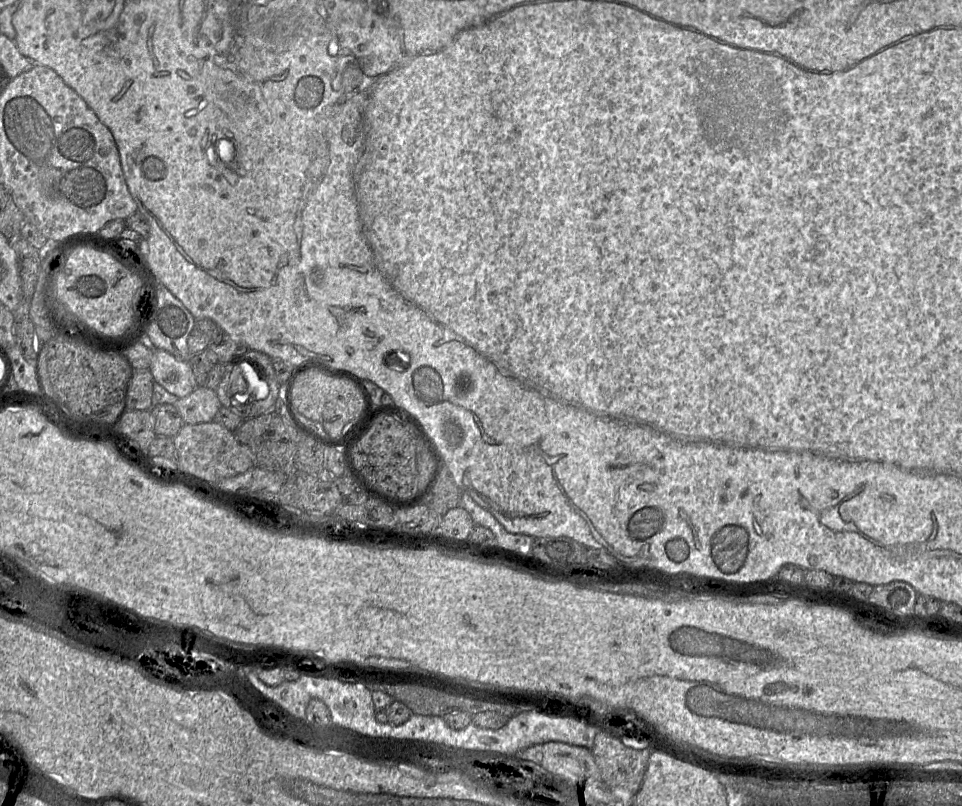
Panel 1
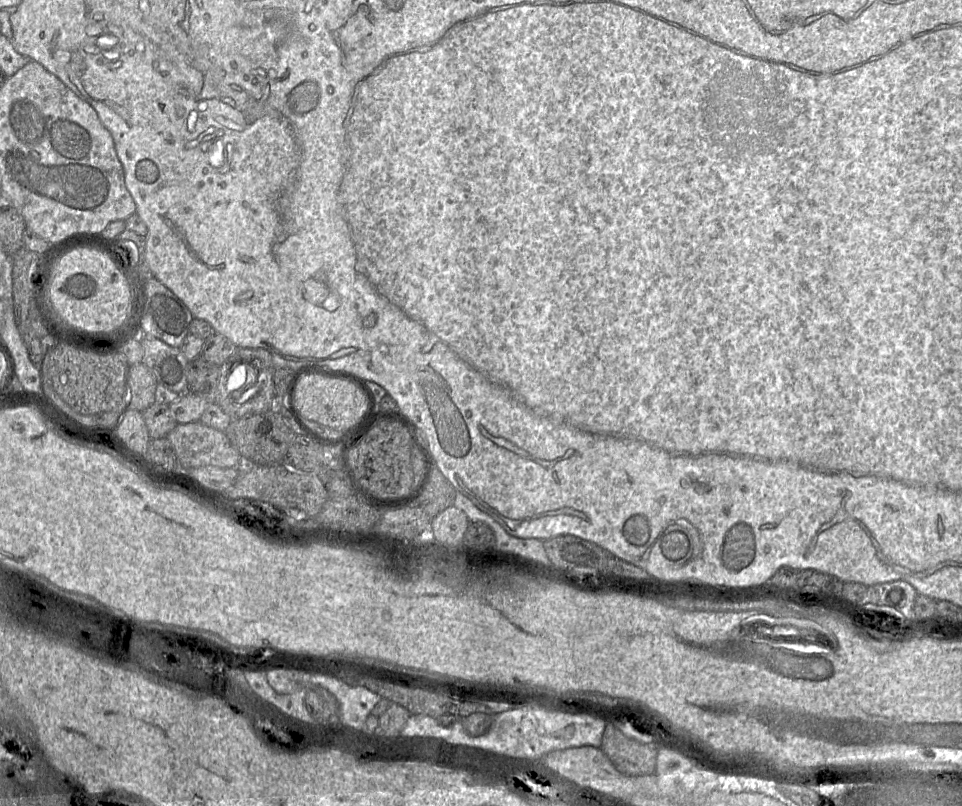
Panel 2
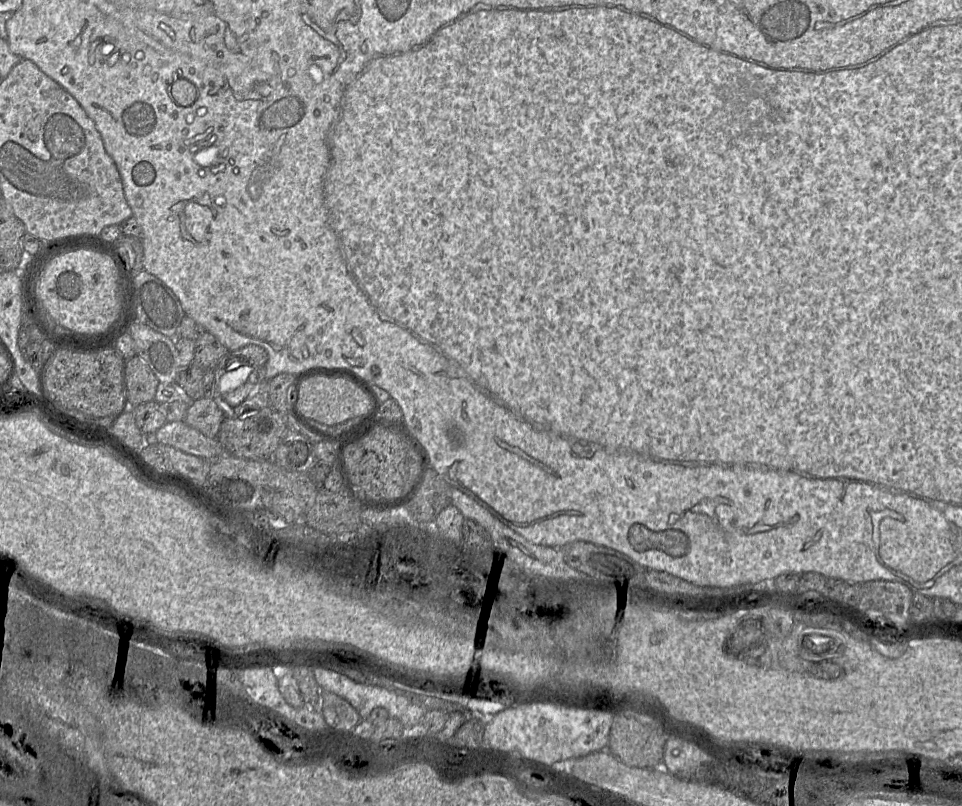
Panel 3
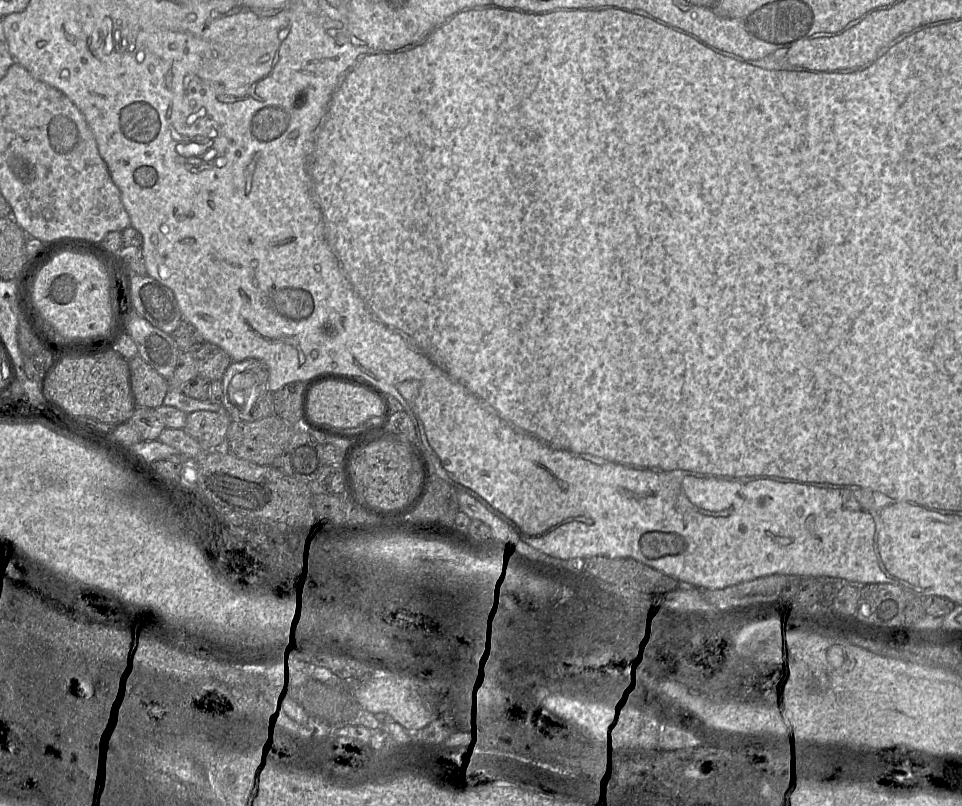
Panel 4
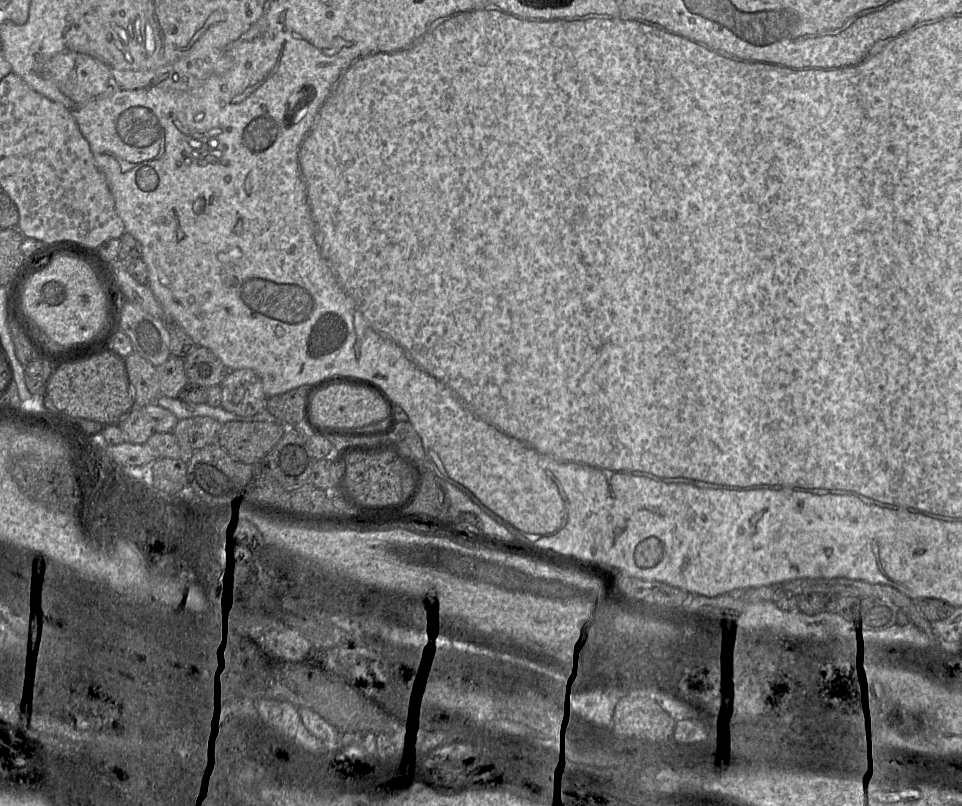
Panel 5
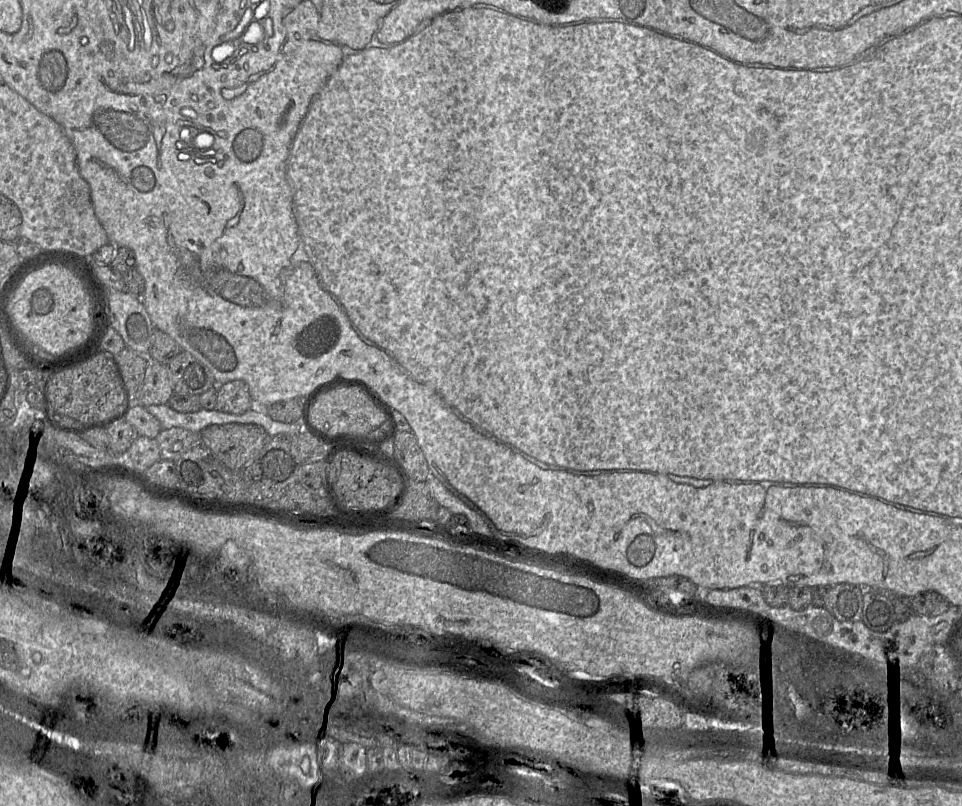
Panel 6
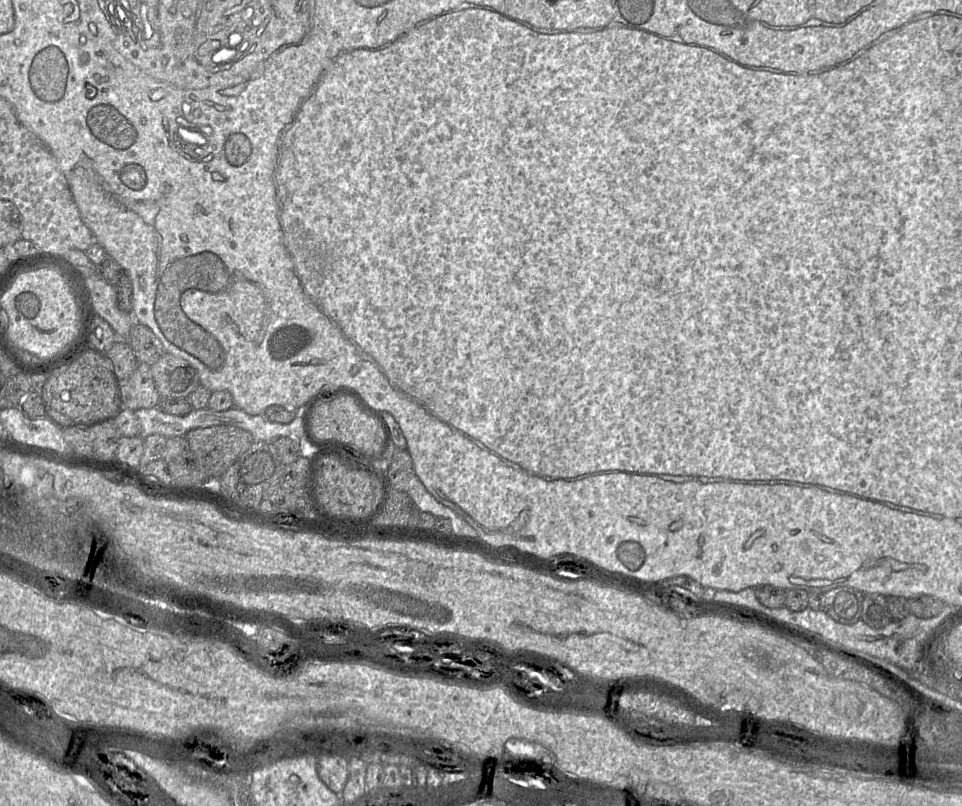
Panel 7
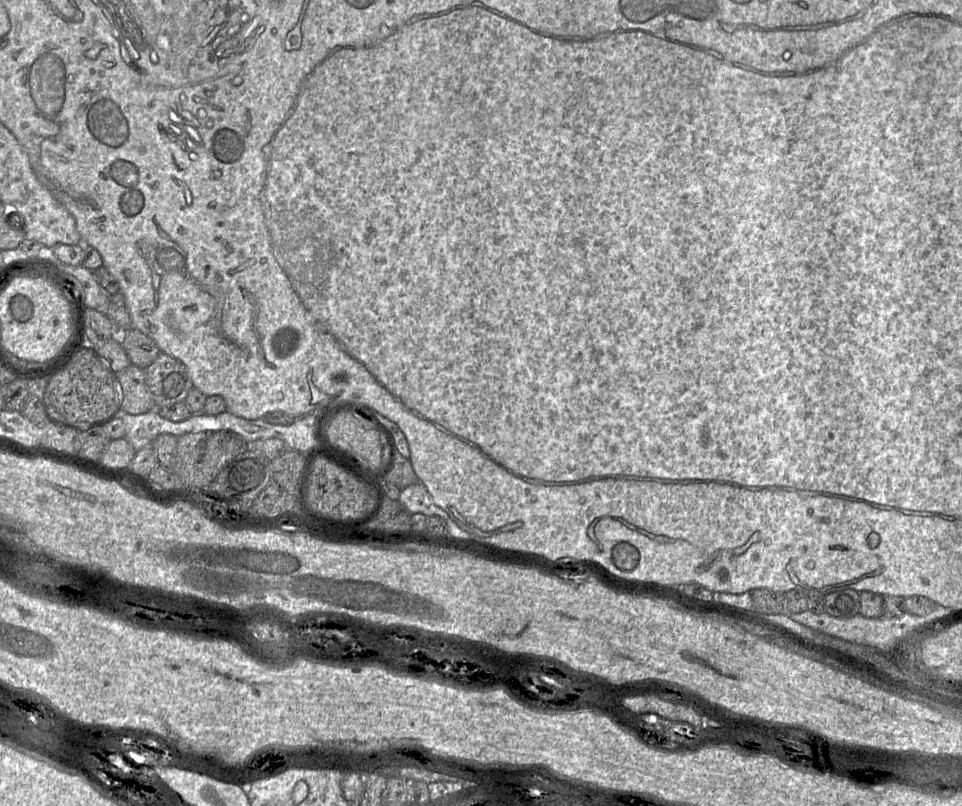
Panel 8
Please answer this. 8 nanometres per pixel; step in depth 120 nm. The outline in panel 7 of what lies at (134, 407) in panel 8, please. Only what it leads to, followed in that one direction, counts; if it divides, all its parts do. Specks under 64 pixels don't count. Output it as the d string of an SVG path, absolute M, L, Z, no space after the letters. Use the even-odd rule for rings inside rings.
M139 363L131 375L119 384L126 409L137 410L159 405L161 397L155 386L150 364Z

